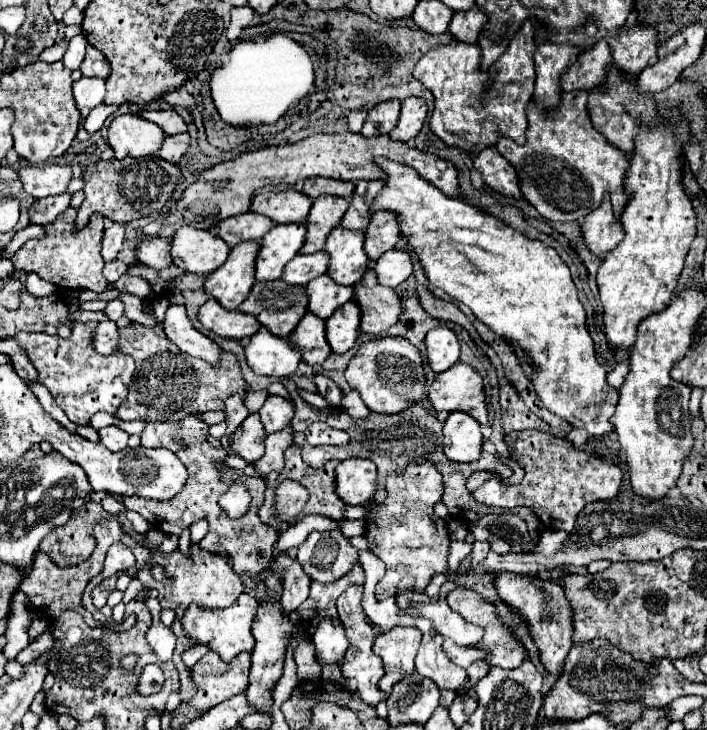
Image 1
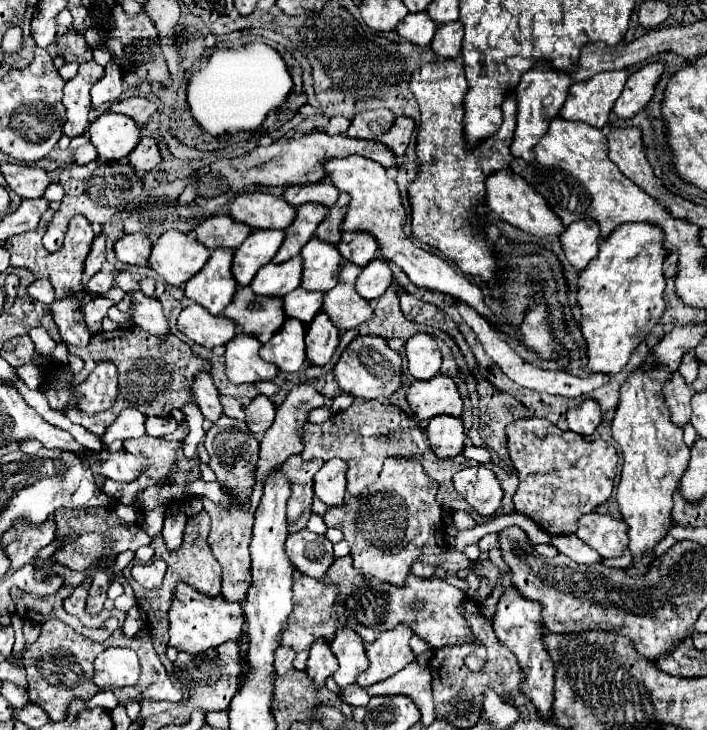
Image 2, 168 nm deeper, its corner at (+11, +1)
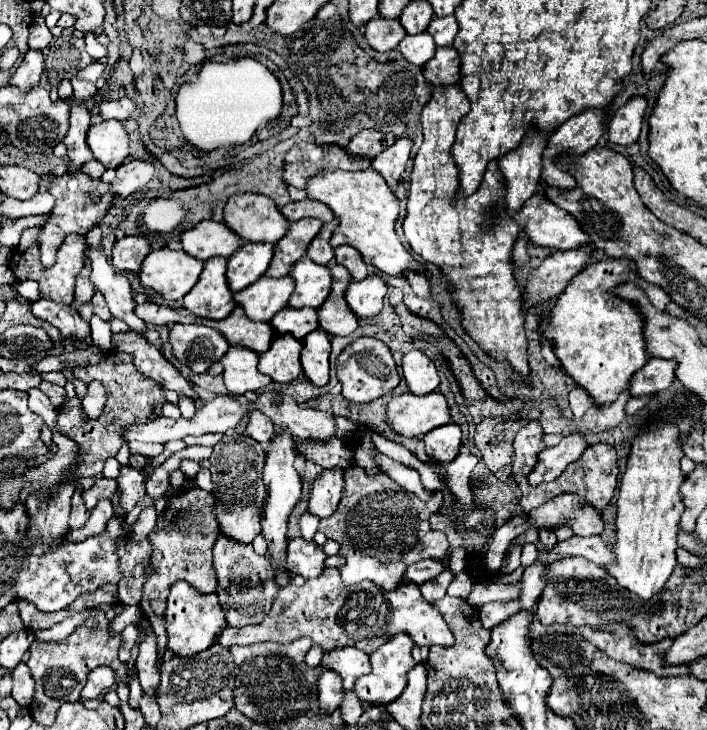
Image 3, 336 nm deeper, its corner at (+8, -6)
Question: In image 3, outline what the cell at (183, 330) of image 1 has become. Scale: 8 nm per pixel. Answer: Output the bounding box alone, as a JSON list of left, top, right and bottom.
[85,248,147,332]

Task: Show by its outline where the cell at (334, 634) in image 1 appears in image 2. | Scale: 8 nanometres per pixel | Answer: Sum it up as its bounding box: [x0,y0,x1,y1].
[306,641,336,689]

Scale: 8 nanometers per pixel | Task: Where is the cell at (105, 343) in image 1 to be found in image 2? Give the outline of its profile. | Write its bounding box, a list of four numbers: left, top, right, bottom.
[50,297,92,347]

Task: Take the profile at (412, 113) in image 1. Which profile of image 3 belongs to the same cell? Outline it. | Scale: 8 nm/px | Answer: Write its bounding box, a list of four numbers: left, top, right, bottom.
[371,138,413,190]

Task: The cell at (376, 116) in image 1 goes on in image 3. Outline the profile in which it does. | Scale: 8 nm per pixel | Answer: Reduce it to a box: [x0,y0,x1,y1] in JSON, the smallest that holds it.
[347,130,397,158]

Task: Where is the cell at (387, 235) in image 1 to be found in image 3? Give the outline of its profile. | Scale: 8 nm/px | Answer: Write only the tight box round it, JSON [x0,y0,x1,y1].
[335,246,369,280]

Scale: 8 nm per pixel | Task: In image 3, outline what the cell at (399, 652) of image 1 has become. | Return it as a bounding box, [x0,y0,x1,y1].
[355,632,417,704]

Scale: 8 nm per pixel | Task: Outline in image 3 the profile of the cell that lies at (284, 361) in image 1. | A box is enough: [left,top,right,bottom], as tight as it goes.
[221,346,271,396]

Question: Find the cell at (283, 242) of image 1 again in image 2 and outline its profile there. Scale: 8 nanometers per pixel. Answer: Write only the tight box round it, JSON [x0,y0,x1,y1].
[232,229,284,287]

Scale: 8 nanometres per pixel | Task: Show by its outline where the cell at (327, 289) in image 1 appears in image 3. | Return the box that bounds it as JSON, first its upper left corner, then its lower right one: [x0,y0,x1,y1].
[271,308,319,340]

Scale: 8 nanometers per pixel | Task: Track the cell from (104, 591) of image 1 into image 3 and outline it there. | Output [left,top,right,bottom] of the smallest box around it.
[16,600,75,630]

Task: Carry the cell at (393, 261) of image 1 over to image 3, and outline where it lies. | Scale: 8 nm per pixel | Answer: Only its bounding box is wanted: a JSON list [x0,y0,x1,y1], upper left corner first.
[347,274,387,318]

